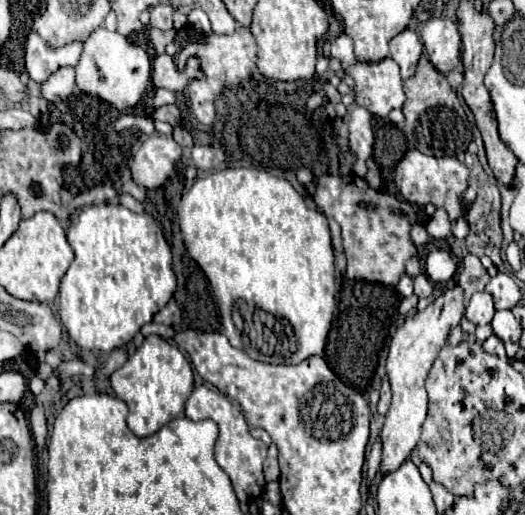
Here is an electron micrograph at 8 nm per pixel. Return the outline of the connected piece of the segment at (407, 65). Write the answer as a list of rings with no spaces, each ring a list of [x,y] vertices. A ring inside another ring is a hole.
[[[403,30],[399,36],[391,40],[389,48],[391,48],[391,58],[401,68],[401,78],[407,80],[409,76],[413,76],[417,62],[421,58],[421,52],[423,52],[421,38],[413,30]]]

